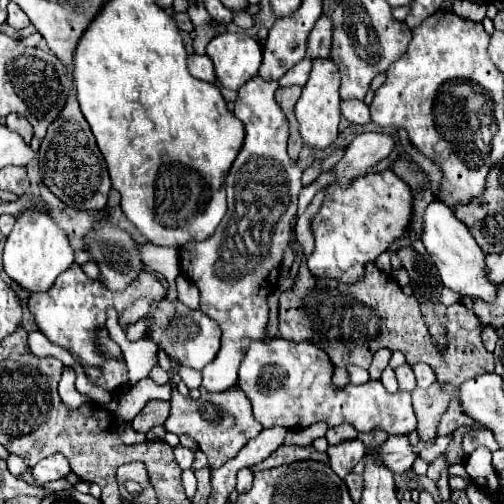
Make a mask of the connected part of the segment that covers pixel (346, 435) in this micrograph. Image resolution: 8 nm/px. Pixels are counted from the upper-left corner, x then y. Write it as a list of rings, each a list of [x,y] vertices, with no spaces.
[[[341,424],[341,426],[335,426],[335,428],[329,428],[327,434],[325,434],[327,442],[331,446],[335,444],[341,444],[345,440],[355,440],[357,438],[357,430],[353,426],[347,426],[347,424]]]

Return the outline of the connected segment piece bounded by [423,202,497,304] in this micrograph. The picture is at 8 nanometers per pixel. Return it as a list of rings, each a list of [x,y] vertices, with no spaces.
[[[431,202],[425,210],[423,220],[425,220],[423,244],[441,274],[443,286],[447,286],[449,290],[461,296],[469,296],[473,300],[481,298],[483,302],[493,304],[497,300],[497,286],[489,280],[485,266],[485,252],[477,246],[467,226],[463,226],[463,222],[455,218],[453,210],[449,206],[443,206],[441,202]]]

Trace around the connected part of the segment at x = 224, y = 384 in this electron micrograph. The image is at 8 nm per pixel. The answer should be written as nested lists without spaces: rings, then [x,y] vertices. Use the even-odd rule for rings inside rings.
[[[259,76],[251,78],[243,88],[239,88],[239,96],[235,100],[235,116],[245,124],[245,144],[233,162],[229,176],[227,176],[227,214],[219,222],[217,230],[211,238],[203,242],[189,242],[179,250],[181,254],[181,272],[187,276],[201,292],[201,312],[205,312],[209,318],[213,318],[221,326],[221,350],[213,362],[209,362],[203,368],[203,386],[207,392],[225,392],[237,386],[237,370],[243,362],[245,350],[251,342],[269,342],[267,322],[269,322],[269,304],[267,298],[271,292],[277,290],[277,280],[281,276],[281,258],[283,250],[289,246],[289,220],[297,212],[297,196],[301,192],[301,168],[297,162],[293,162],[287,154],[287,138],[289,138],[289,124],[275,102],[273,94],[279,88],[277,80],[263,80]],[[235,186],[239,186],[239,200],[245,200],[239,204],[239,214],[235,212]],[[253,222],[253,254],[237,254],[239,242],[243,232],[243,224]]]

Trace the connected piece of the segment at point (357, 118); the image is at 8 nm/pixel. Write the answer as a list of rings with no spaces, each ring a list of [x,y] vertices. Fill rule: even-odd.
[[[343,100],[341,102],[341,114],[355,124],[367,124],[369,122],[369,108],[363,100]]]

